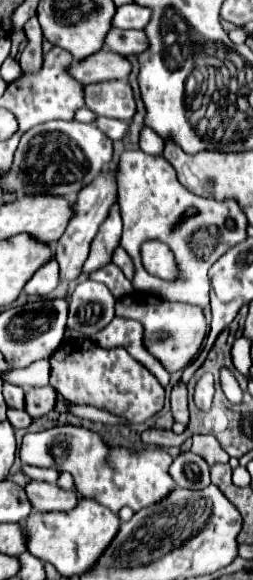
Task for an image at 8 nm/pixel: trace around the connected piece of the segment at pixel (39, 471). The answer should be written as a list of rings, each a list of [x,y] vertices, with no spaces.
[[[29,465],[21,467],[21,471],[31,480],[55,483],[59,477],[59,472],[54,468],[39,468]]]

